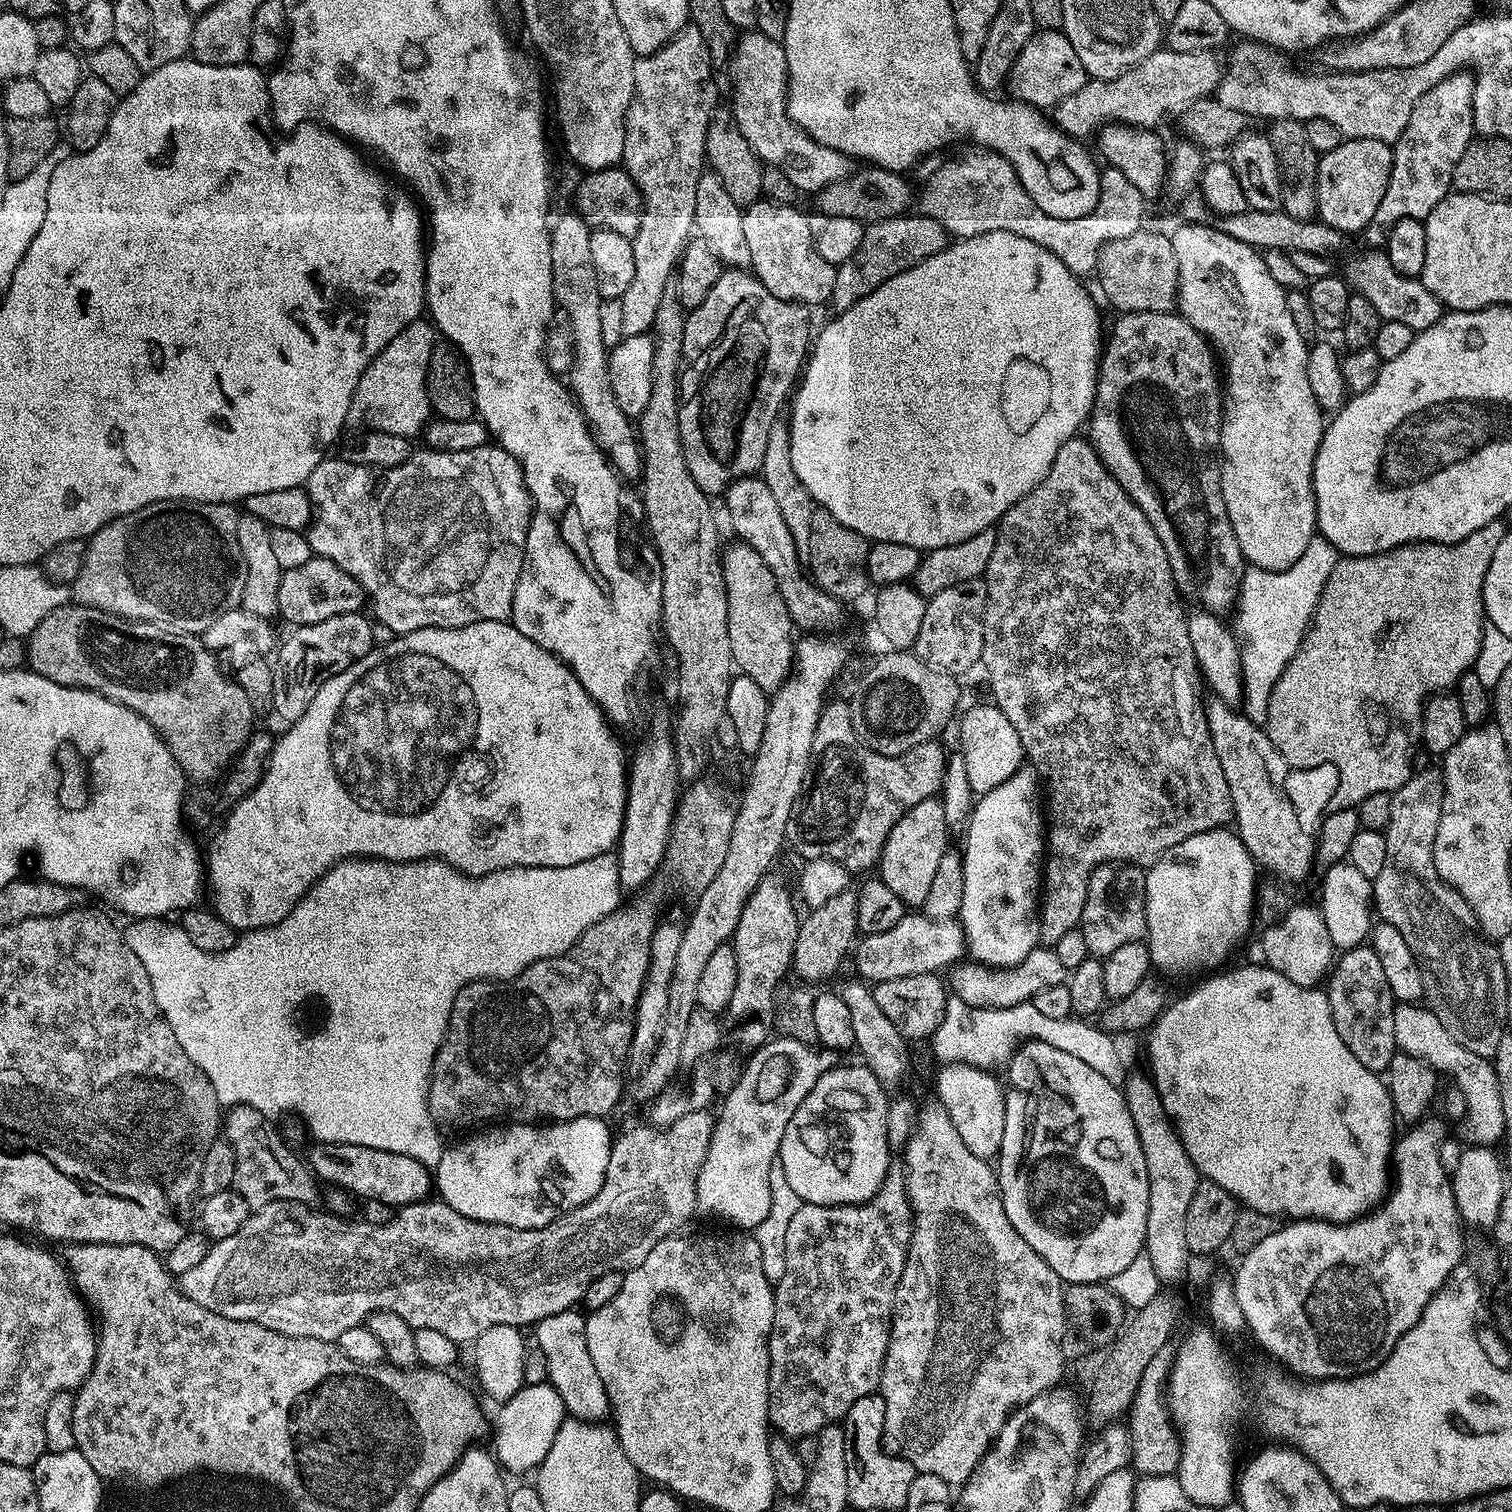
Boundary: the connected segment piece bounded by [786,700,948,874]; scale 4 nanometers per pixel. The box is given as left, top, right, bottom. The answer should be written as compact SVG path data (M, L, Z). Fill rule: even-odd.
M840 700L825 703L824 713L814 734L814 746L810 758L809 774L803 793L796 802L794 815L788 823L787 843L805 861L826 858L838 862L849 873L875 869L880 863L880 853L884 843L894 830L894 826L918 802L930 800L941 795L945 787L944 775L948 772L948 760L944 757L944 748L939 739L928 740L914 746L901 756L883 756L870 750L858 738L852 725L852 709Z

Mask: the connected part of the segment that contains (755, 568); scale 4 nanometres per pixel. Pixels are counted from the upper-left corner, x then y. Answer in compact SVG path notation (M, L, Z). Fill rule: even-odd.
M735 543L729 548L727 545L720 558L720 565L724 571L724 587L728 590L728 629L732 663L743 675L754 678L754 682L758 682L758 686L762 686L764 692L771 694L781 688L792 675L792 665L796 663L796 640L794 635L792 636L794 625L788 617L786 602L778 590L778 582L770 566L762 562L758 550L754 550L749 544Z

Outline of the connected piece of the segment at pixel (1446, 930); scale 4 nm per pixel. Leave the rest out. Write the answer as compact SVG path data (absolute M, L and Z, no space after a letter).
M1424 772L1421 776L1420 773L1414 774L1397 792L1391 793L1391 798L1392 805L1390 806L1389 824L1383 830L1384 837L1386 838L1386 862L1382 866L1382 874L1378 874L1378 878L1372 881L1375 915L1383 923L1394 926L1394 930L1398 930L1398 934L1402 934L1402 938L1406 938L1406 946L1410 946L1410 950L1418 962L1420 971L1424 973L1427 1007L1431 1008L1432 1013L1438 1018L1438 1022L1442 1022L1442 1026L1446 1026L1446 1030L1450 1030L1450 1034L1454 1034L1454 1038L1458 1038L1458 1042L1462 1042L1462 1046L1466 1046L1466 1050L1470 1050L1479 1056L1491 1058L1498 1050L1500 1040L1506 1034L1504 1019L1508 1016L1508 988L1510 988L1510 981L1506 978L1506 970L1502 966L1499 947L1493 941L1489 940L1478 927L1476 913L1470 910L1466 896L1458 889L1451 888L1440 877L1438 870L1434 866L1434 838L1438 834L1440 811L1444 805L1444 780L1441 777L1436 777L1432 772Z

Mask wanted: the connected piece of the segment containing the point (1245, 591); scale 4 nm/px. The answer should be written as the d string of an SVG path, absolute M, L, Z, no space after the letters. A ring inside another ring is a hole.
M1316 534L1310 546L1306 546L1306 554L1302 554L1294 566L1281 572L1262 572L1249 567L1240 579L1240 594L1234 608L1234 628L1240 639L1240 672L1244 675L1242 711L1255 724L1263 725L1268 719L1270 694L1312 626L1312 615L1316 613L1320 596L1337 559L1335 546Z

